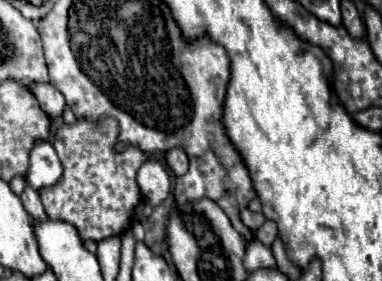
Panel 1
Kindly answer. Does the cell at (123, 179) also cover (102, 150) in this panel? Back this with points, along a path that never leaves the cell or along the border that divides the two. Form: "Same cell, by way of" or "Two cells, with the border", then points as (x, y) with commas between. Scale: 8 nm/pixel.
Same cell, by way of (110, 179), (111, 160)

